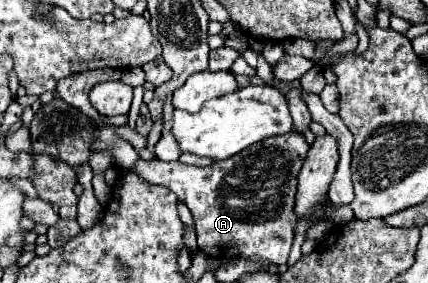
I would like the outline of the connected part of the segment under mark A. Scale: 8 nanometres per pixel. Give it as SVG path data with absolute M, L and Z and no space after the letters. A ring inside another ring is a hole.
M291 131L289 135L277 135L273 139L263 139L261 143L255 143L253 147L247 147L243 153L237 153L225 161L213 161L209 167L195 167L185 165L181 161L163 163L159 159L153 161L137 161L137 173L145 177L153 185L169 187L179 201L183 201L195 219L197 229L197 243L199 251L209 257L259 257L263 261L283 265L287 263L289 249L293 245L295 237L295 225L299 217L295 215L295 191L297 191L297 173L307 157L309 145L303 139L303 135L295 135Z

